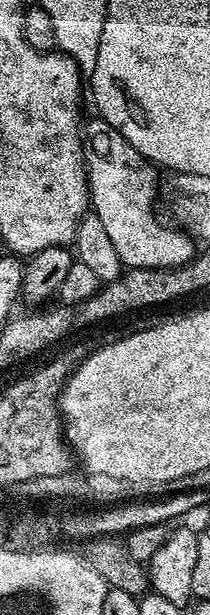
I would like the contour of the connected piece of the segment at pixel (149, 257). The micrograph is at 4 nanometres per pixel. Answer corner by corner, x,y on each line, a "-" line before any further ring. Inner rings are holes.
96,116
93,117
93,122
86,126
86,165
88,168
88,189
90,191
90,202
94,207
95,217
102,220
102,224
108,232
110,232
110,240
114,240
114,248
118,248
118,254
120,261
125,267
138,269
166,269
173,266
181,266
186,262
189,262
194,257
194,249
192,250
192,242
183,234
180,230
171,230
168,226
163,226
160,223
160,218
156,215
156,173
158,173
157,167
148,159
141,156
138,152
138,148
134,148
134,144
127,142
122,136
120,130
115,130
109,122
105,122
103,118

